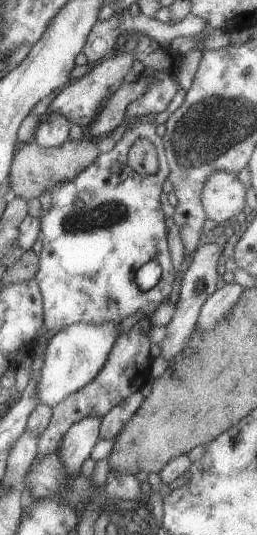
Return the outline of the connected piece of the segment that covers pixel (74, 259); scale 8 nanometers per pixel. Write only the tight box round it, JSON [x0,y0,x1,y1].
[35,117,175,339]

